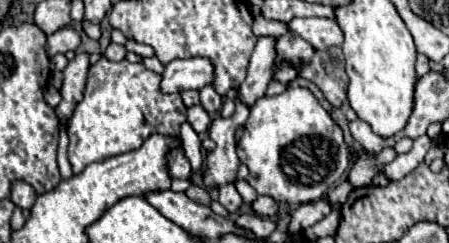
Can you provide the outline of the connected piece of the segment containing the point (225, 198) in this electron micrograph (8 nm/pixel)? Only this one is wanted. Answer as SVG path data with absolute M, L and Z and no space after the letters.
M223 184L221 188L219 188L219 204L223 206L223 208L227 208L229 212L237 212L239 210L239 206L241 206L241 196L239 196L239 192L235 190L235 184Z

